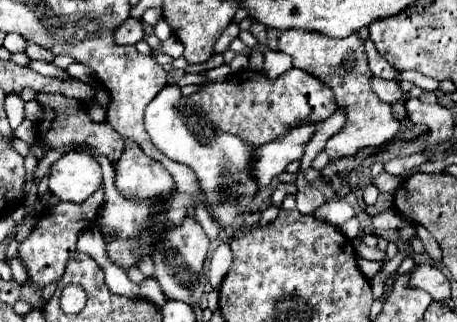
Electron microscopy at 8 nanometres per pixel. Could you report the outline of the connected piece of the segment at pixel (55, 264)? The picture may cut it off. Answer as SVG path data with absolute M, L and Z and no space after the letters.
M101 187L101 189L97 189L95 195L91 195L83 203L57 203L55 207L47 209L39 217L35 229L19 245L19 257L27 265L29 279L37 287L45 287L45 285L61 279L61 275L65 273L67 257L71 257L71 253L77 251L79 233L85 231L85 229L91 229L97 223L97 213L99 213L99 207L103 205L103 197L105 197L105 191Z

